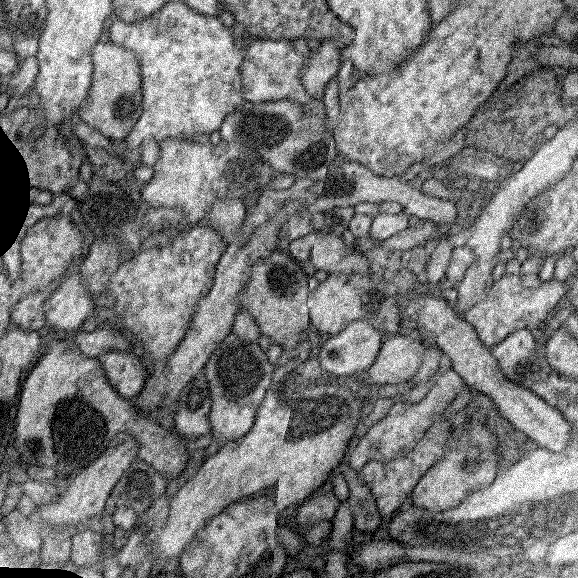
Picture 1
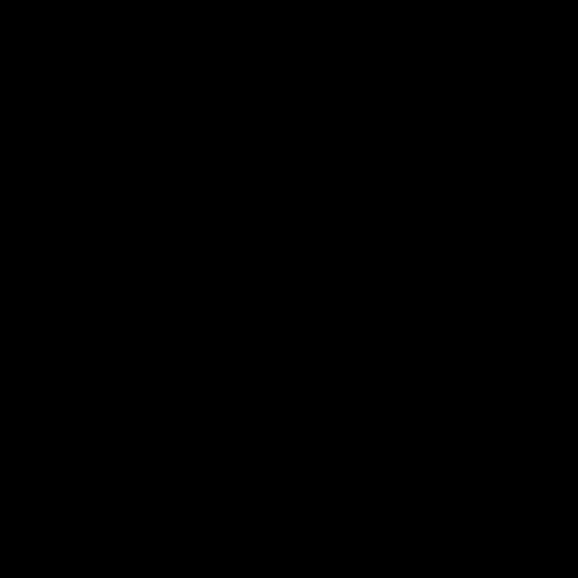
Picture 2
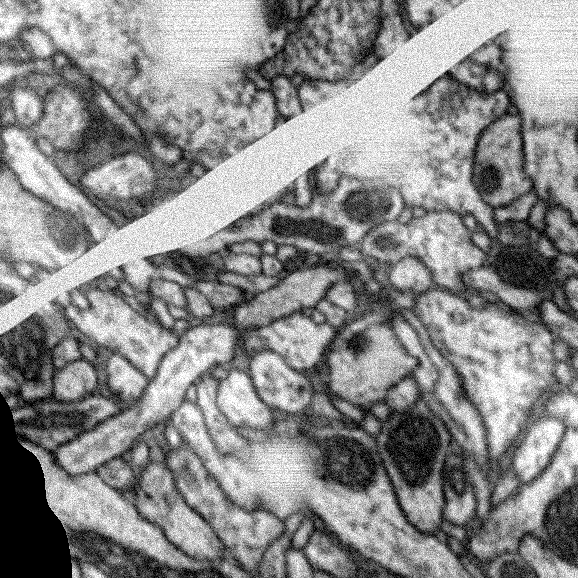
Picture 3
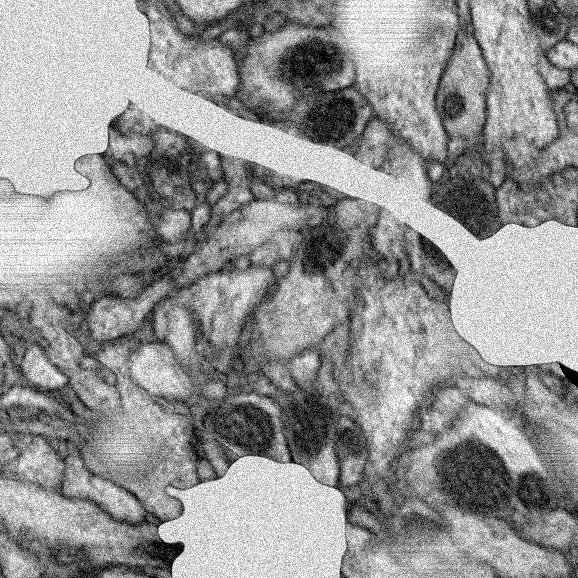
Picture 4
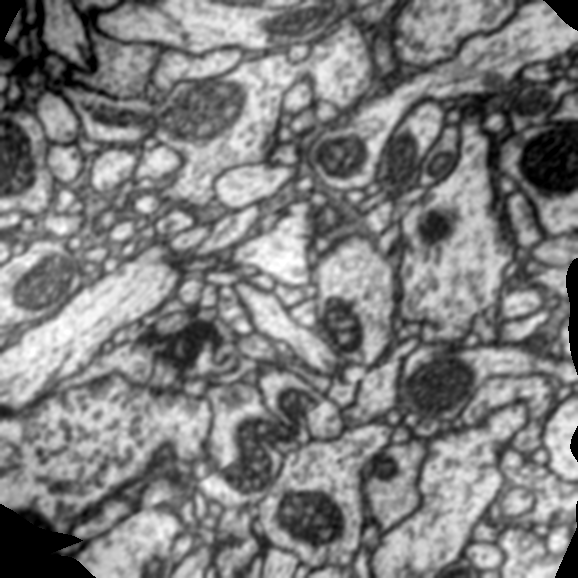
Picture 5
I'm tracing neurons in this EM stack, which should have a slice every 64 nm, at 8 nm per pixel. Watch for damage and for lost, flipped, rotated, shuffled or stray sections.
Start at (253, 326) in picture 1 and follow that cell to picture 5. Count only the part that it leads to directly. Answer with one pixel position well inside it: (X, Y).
(378, 219)

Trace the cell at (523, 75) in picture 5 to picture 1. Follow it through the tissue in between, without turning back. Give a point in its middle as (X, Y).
(122, 517)

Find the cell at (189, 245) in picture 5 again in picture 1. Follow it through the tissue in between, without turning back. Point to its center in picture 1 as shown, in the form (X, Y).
(436, 267)

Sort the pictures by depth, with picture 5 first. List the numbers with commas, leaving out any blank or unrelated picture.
5, 4, 3, 1

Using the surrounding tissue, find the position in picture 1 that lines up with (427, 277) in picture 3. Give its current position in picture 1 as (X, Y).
(205, 212)

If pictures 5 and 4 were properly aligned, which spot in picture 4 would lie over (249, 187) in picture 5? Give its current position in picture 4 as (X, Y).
(166, 372)

